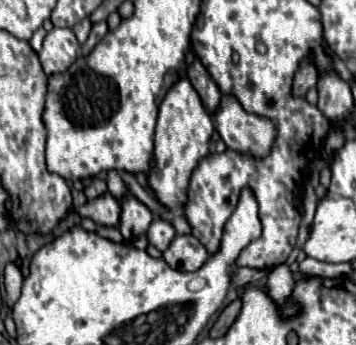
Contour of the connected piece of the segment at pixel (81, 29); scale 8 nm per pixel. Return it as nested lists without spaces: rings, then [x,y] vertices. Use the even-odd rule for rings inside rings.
[[[86,17],[86,19],[82,19],[80,23],[76,23],[76,25],[72,27],[72,31],[74,31],[74,35],[76,35],[76,39],[78,39],[80,43],[84,43],[84,41],[88,39],[90,27],[92,27],[92,21],[90,21],[88,17]]]

